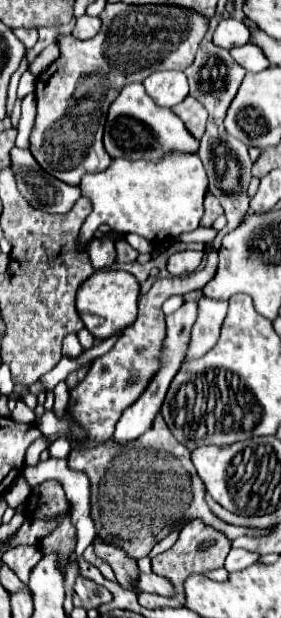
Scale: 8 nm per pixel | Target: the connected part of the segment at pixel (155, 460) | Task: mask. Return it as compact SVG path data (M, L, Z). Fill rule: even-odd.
M160 415L148 433L128 445L118 445L110 439L94 449L72 451L68 457L70 469L84 471L92 483L92 519L96 523L98 537L140 559L146 557L170 531L182 527L194 517L220 529L232 541L240 535L262 535L262 529L228 525L208 509L204 501L206 489L192 465L190 453L190 449L184 449L184 445L168 433L168 425L164 425Z

